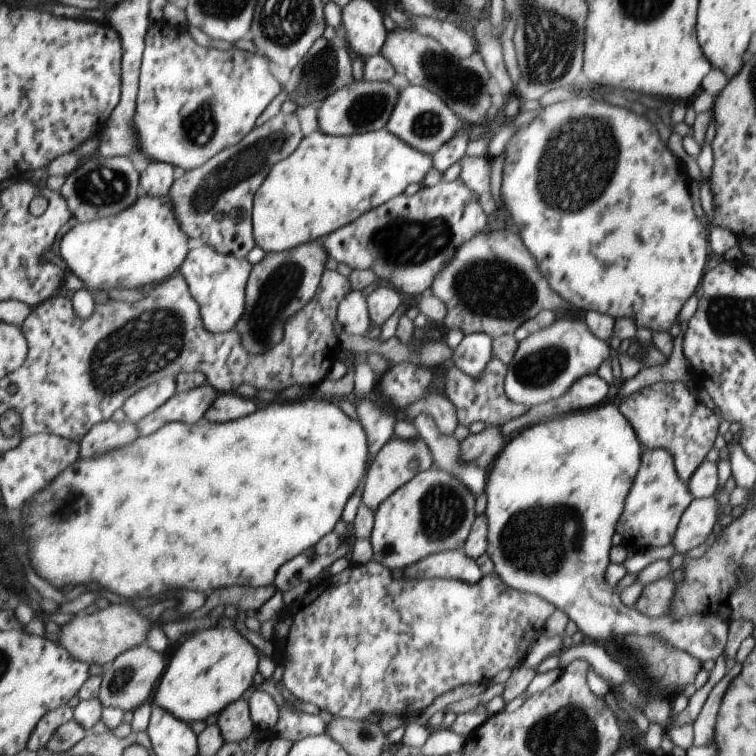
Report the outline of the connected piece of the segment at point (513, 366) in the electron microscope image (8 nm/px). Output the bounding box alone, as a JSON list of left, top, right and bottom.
[504,317,611,407]

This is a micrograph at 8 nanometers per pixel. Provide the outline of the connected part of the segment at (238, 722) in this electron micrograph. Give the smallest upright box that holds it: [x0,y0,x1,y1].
[216,699,257,742]

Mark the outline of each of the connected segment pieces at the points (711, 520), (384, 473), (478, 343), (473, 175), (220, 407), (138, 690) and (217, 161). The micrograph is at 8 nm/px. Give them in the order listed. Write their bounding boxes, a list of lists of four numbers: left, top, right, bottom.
[[672,496,717,555],[360,437,432,511],[451,330,492,378],[457,154,496,214],[205,393,257,423],[99,644,168,716],[170,113,304,258]]

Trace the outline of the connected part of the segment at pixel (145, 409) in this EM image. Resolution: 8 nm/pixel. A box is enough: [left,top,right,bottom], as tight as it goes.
[123,377,178,423]

